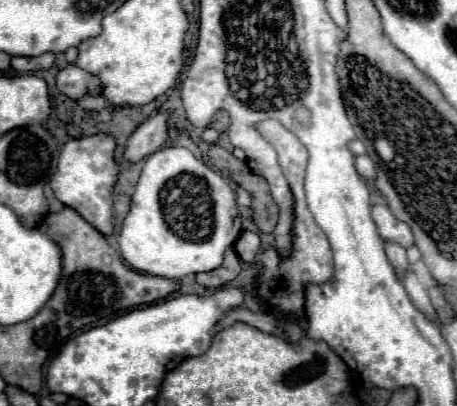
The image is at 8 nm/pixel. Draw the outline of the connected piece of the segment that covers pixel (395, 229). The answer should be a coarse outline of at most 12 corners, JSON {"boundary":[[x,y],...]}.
{"boundary":[[386,205],[372,215],[384,241],[410,247],[410,227],[398,221]]}

